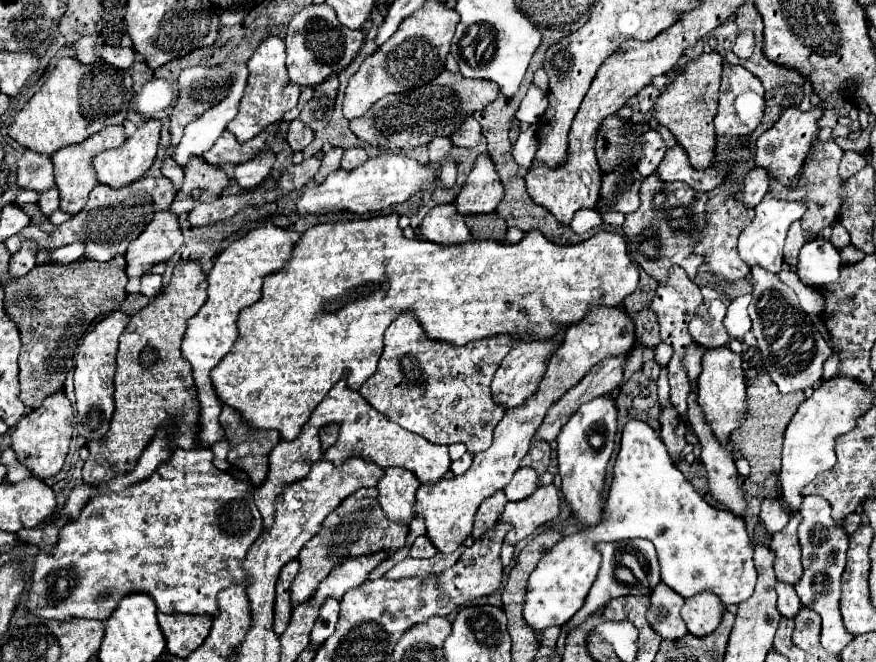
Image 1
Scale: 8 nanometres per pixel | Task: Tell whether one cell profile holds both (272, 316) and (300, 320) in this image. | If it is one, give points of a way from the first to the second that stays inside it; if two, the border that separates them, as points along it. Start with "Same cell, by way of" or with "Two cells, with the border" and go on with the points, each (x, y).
Same cell, by way of (273, 320)

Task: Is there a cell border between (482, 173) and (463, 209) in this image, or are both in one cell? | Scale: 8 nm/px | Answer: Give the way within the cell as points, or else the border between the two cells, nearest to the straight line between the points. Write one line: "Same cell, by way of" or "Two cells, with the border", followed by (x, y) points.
Same cell, by way of (472, 194)

